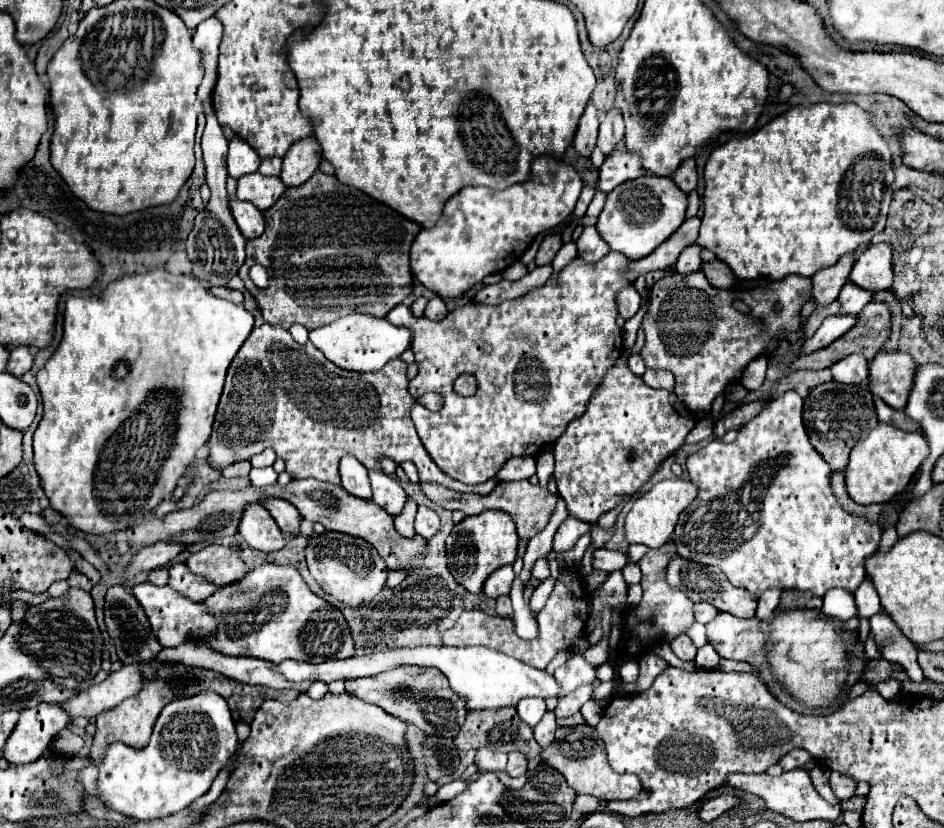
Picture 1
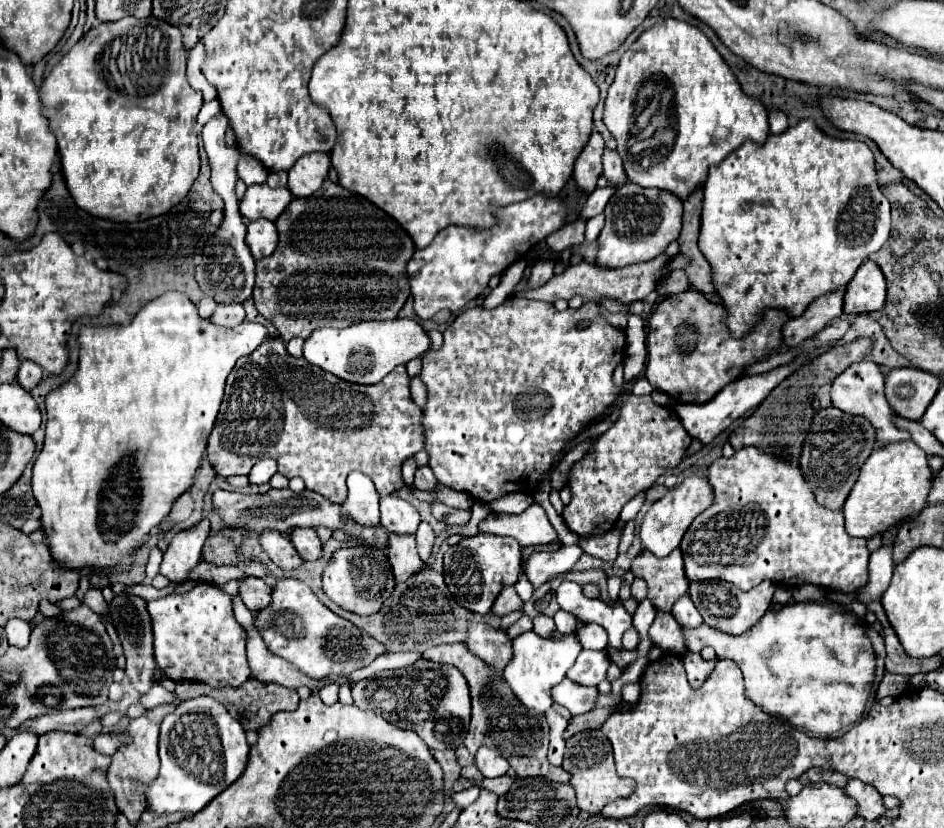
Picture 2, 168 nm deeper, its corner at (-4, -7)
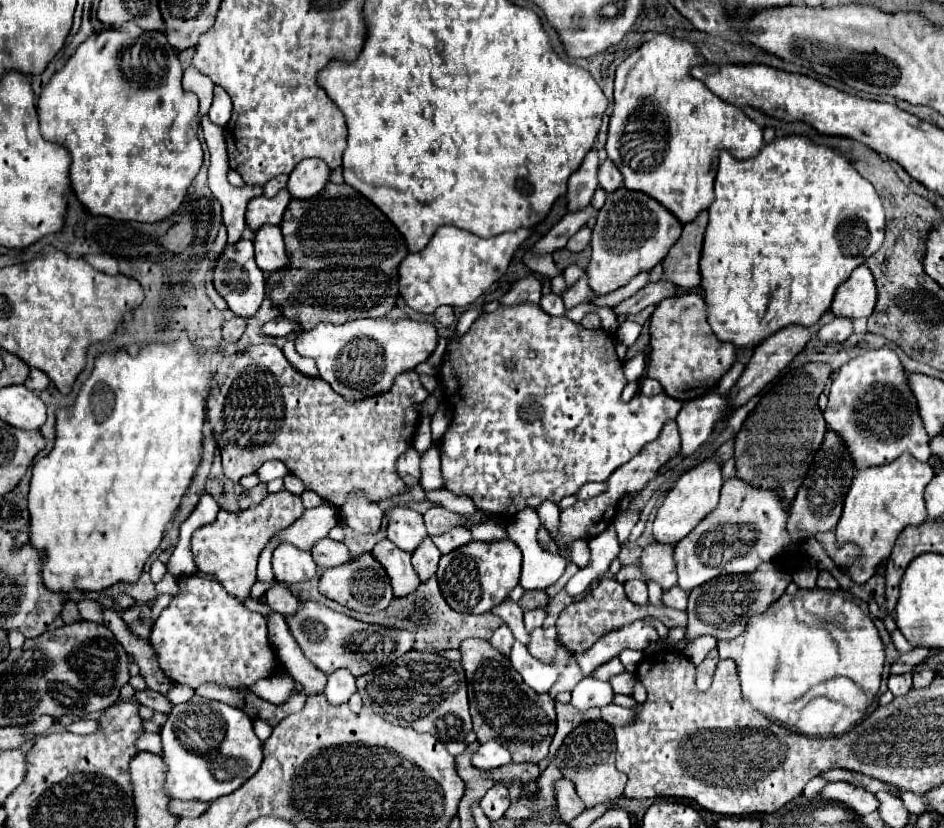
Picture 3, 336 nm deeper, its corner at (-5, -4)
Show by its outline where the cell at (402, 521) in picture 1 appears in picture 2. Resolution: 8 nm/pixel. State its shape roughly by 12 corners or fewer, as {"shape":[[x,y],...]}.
{"shape":[[415,534],[389,536],[387,558],[397,582],[421,568]]}

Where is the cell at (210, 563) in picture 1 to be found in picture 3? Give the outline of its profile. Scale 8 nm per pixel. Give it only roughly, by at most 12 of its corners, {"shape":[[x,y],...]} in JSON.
{"shape":[[282,583],[266,593],[266,603],[282,615],[298,611],[298,599]]}

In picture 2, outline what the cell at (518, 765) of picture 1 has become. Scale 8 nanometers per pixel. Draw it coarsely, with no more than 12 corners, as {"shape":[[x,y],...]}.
{"shape":[[515,776],[483,780],[483,788],[505,794],[513,786]]}

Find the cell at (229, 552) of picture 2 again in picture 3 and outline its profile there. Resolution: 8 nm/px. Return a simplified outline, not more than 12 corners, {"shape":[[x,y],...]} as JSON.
{"shape":[[288,491],[220,509],[192,535],[196,569],[238,601],[262,549],[306,511]]}

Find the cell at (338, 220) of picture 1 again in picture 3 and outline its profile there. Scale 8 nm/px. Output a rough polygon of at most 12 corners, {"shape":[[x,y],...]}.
{"shape":[[346,183],[292,199],[266,279],[302,331],[384,317],[408,249]]}

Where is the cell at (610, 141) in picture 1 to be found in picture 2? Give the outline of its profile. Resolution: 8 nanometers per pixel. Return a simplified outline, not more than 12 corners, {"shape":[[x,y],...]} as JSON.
{"shape":[[615,148],[603,152],[603,174],[615,186],[627,182]]}

